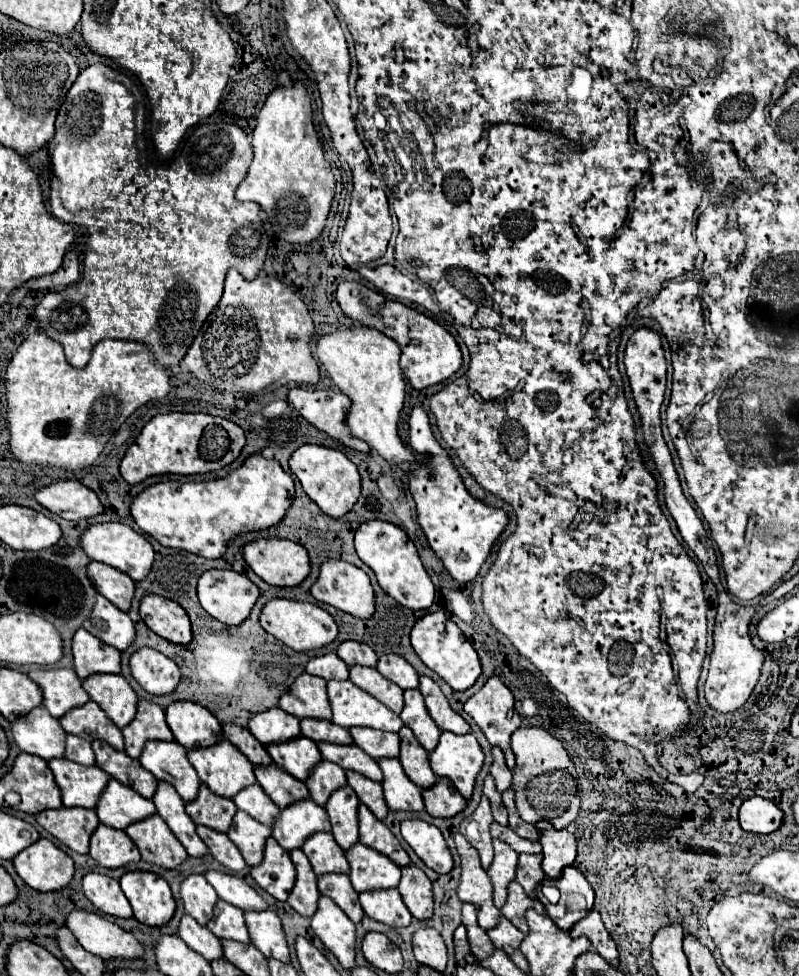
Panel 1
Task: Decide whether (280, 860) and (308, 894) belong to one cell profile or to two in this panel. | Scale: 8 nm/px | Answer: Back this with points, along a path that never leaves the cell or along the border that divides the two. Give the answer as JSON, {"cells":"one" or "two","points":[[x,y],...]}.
{"cells":"two","points":[[287,902],[296,882],[296,868],[294,862],[291,860],[289,852]]}

